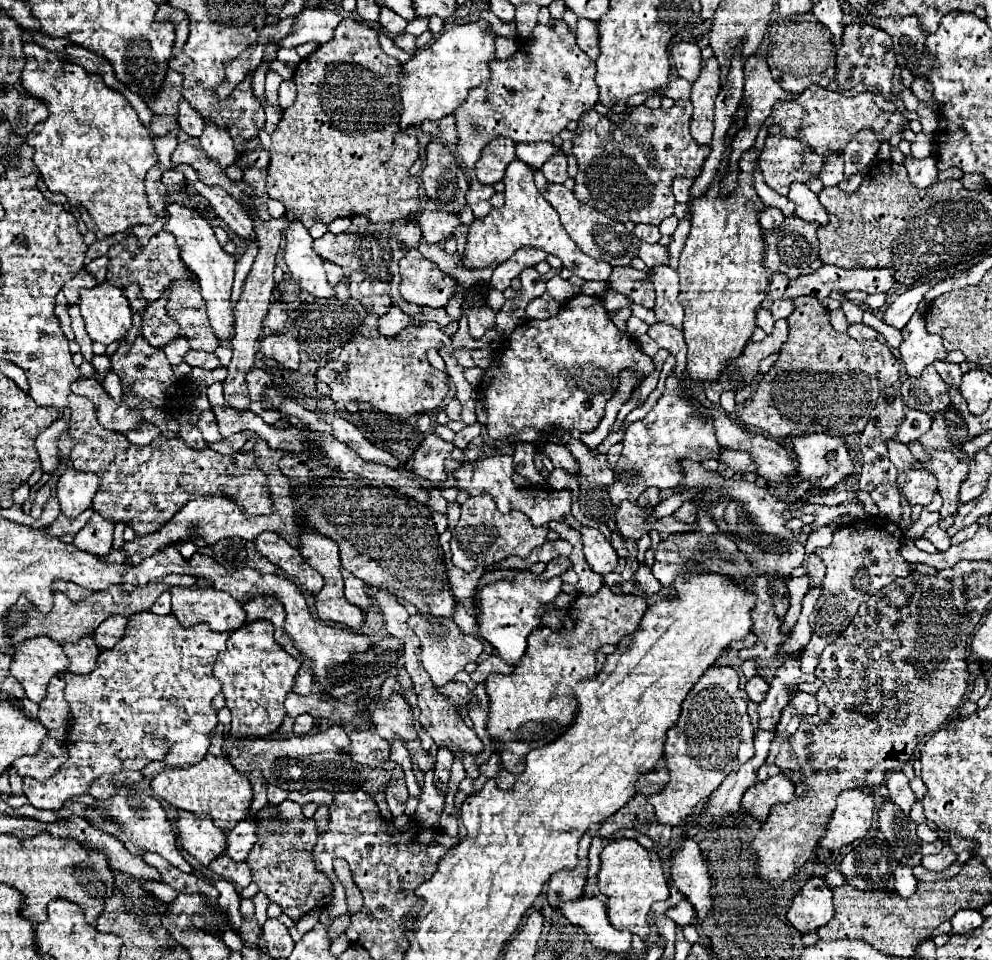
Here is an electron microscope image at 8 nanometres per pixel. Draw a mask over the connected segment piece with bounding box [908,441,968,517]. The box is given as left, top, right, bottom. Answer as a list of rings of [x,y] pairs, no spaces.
[[[912,441],[908,447],[916,459],[930,463],[930,471],[938,479],[938,491],[944,499],[944,505],[940,509],[940,517],[954,515],[958,509],[958,489],[966,477],[968,465],[960,457],[952,455],[950,451],[931,450],[924,452],[918,441]]]

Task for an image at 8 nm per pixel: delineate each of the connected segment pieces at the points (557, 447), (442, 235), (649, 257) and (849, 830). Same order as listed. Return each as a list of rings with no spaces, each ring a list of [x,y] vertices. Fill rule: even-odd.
[[[546,443],[542,453],[554,463],[554,467],[562,467],[562,469],[566,469],[568,473],[576,473],[576,471],[578,471],[576,459],[568,453],[566,445],[562,445],[562,443]]]
[[[428,201],[418,223],[422,229],[424,241],[430,245],[438,245],[438,243],[444,243],[446,239],[452,237],[454,227],[460,225],[460,219],[458,219],[458,215],[450,215],[450,213],[440,211],[434,205],[434,201]]]
[[[640,243],[638,245],[638,257],[648,265],[648,267],[654,267],[654,265],[660,265],[660,263],[668,263],[668,253],[666,253],[666,247],[654,243]]]
[[[842,791],[838,795],[838,805],[824,827],[824,837],[820,847],[838,849],[854,839],[862,839],[870,829],[874,815],[874,797],[860,791]]]

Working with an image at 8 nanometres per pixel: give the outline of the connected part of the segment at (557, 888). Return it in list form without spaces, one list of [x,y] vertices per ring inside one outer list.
[[[586,833],[580,839],[578,849],[578,865],[570,871],[558,871],[550,877],[548,887],[548,903],[556,907],[560,901],[572,901],[580,899],[586,885],[586,871],[588,871],[588,849],[590,849],[592,837]]]

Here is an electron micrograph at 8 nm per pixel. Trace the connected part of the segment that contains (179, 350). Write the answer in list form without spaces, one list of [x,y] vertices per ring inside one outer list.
[[[178,337],[176,341],[172,341],[170,345],[166,345],[162,349],[172,365],[180,365],[180,363],[184,363],[184,355],[190,351],[190,345],[188,345],[186,337]]]

